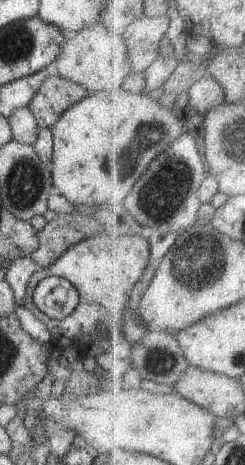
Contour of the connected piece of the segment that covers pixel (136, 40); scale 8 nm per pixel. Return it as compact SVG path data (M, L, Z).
M168 16L162 18L144 18L134 22L130 28L123 29L124 40L130 42L130 54L134 58L134 70L136 73L146 73L156 60L165 53L164 42L171 30L171 19Z

